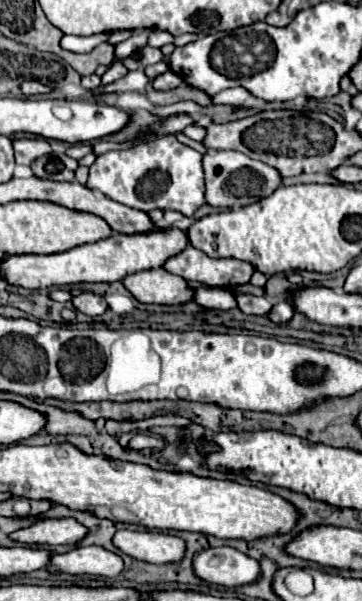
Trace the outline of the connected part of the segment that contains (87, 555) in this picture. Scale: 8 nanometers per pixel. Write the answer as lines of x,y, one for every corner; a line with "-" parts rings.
76,547
68,553
54,553
50,555
50,563
46,565
46,569
50,573
70,573
70,575
96,575
96,577
116,577
122,571
122,559
112,553
106,551
102,547

